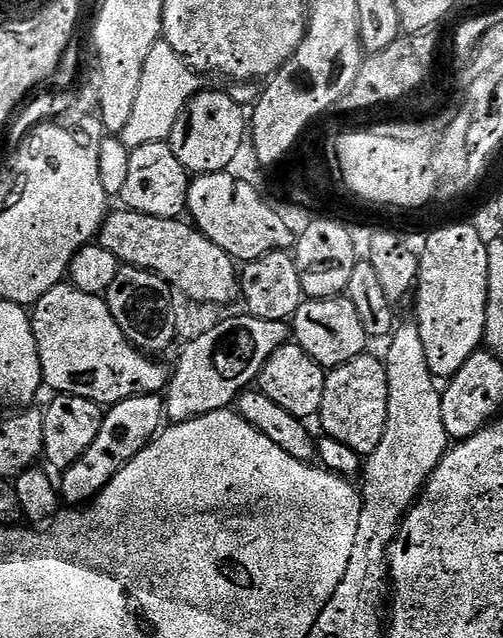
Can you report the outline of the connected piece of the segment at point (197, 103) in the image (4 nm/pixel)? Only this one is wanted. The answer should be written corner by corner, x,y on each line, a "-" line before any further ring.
200,90
186,106
182,128
183,137
170,141
173,154
177,162
185,166
187,173
204,176
210,172
226,172
232,167
230,164
238,158
239,151
243,148
243,139
248,139
249,116
244,105
237,103
226,91

